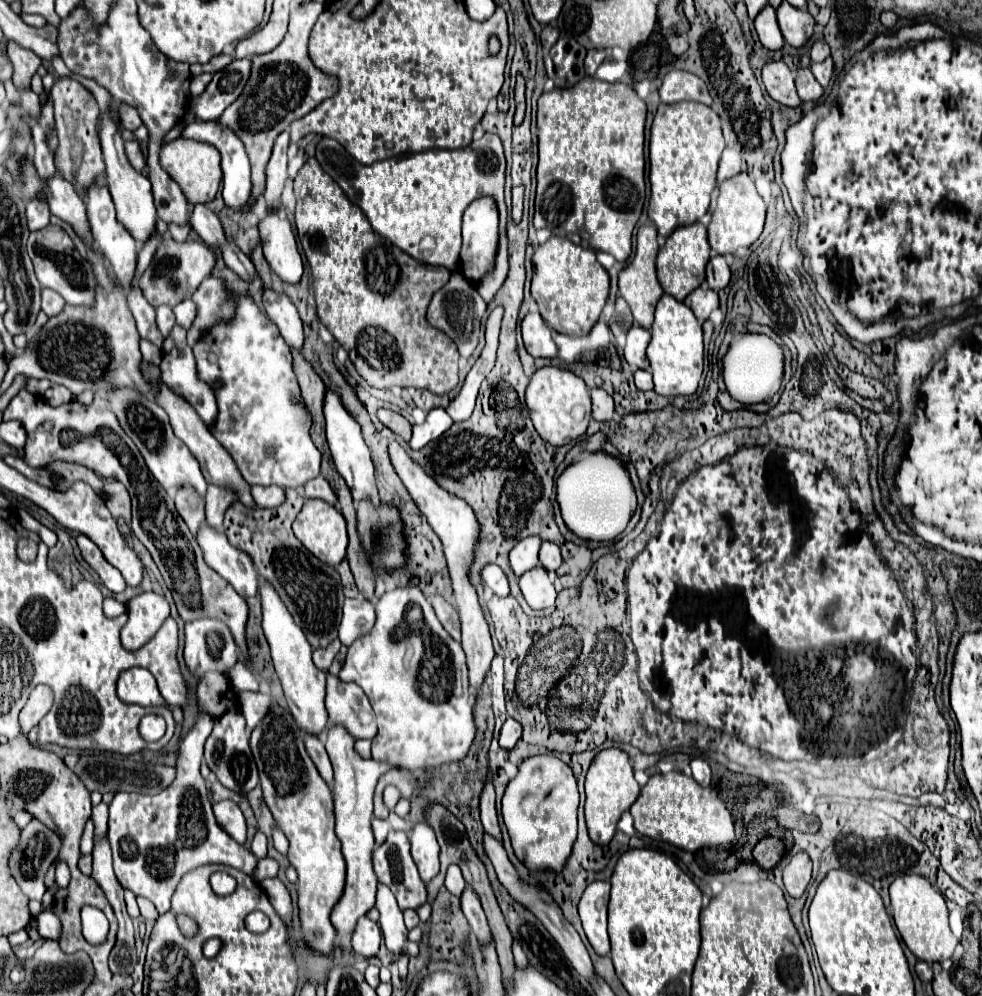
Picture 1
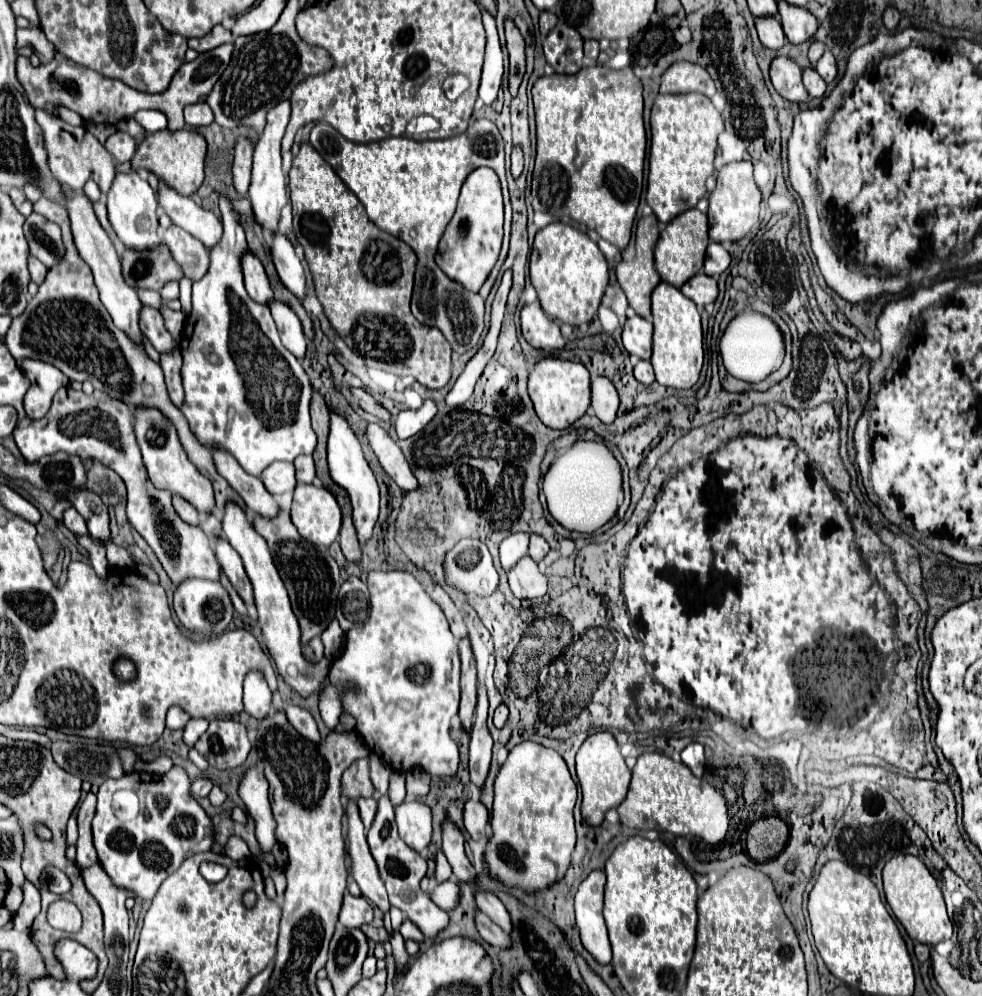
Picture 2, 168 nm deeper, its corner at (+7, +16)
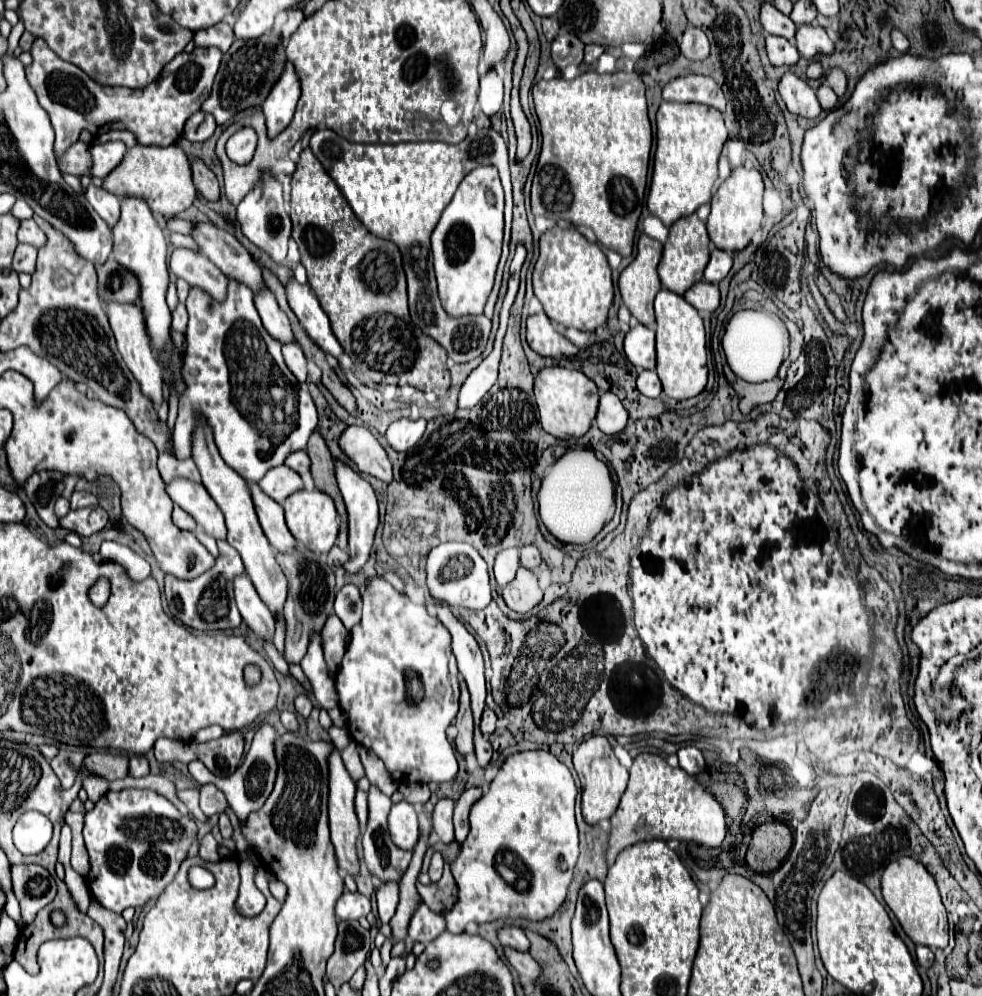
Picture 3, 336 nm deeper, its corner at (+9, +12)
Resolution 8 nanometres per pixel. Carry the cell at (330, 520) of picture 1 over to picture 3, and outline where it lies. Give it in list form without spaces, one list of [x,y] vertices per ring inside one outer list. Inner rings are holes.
[[[298,490],[292,496],[286,498],[284,502],[284,512],[286,512],[286,524],[288,530],[296,540],[300,540],[306,548],[318,554],[330,552],[330,548],[336,542],[338,536],[338,514],[332,498],[320,490]]]

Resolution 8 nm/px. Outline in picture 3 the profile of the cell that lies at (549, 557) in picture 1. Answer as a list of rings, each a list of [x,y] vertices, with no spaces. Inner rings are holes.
[[[522,546],[520,548],[520,562],[522,566],[526,566],[528,570],[536,570],[542,562],[542,556],[540,556],[540,550],[536,546]]]

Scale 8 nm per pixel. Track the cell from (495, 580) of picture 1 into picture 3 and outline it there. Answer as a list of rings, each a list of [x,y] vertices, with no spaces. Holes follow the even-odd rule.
[[[448,542],[436,546],[428,554],[428,564],[426,564],[426,574],[428,574],[428,588],[430,594],[438,600],[448,602],[450,606],[464,606],[472,610],[482,610],[490,604],[490,576],[488,576],[488,566],[478,556],[478,550],[470,544],[462,542]]]

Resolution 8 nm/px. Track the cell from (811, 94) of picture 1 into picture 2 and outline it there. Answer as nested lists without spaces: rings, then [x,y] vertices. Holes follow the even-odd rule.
[[[806,68],[804,70],[804,86],[810,92],[812,98],[824,98],[826,94],[826,82],[820,78],[820,74],[814,68]]]

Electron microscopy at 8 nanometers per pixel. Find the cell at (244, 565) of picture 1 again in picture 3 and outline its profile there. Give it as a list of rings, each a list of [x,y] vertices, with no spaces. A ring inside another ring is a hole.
[[[246,574],[234,578],[234,596],[236,596],[236,604],[242,618],[254,630],[254,634],[260,640],[272,640],[274,618],[266,608],[266,604],[262,604],[258,592],[254,592],[254,586],[250,584],[250,578]]]

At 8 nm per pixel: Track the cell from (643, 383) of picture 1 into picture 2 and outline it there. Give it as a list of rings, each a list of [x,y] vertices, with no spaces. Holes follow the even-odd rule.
[[[638,362],[636,364],[636,368],[634,368],[634,376],[636,376],[636,380],[638,382],[642,382],[642,384],[652,384],[654,382],[654,370],[652,370],[652,364],[650,362]]]

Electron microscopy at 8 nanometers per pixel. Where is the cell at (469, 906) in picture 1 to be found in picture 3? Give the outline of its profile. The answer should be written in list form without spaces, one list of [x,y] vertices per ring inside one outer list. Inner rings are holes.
[[[504,946],[504,956],[516,968],[522,980],[536,980],[540,976],[540,966],[528,952],[514,952],[514,948]]]

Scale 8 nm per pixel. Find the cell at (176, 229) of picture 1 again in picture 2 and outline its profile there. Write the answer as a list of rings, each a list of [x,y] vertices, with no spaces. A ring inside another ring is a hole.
[[[170,226],[162,234],[162,244],[170,250],[172,258],[180,264],[182,272],[190,280],[200,280],[210,266],[210,252],[178,226]]]

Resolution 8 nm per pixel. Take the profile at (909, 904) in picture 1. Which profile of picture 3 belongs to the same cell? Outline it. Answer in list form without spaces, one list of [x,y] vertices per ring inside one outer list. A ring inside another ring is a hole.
[[[914,858],[892,860],[882,874],[882,896],[884,896],[884,902],[888,904],[888,908],[898,918],[902,930],[914,944],[922,944],[928,948],[946,948],[948,946],[946,908],[940,900],[934,878],[920,862],[916,862]]]

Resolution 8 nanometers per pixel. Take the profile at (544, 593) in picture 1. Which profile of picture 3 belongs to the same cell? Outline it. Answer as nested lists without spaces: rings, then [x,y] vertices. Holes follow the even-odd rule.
[[[518,568],[516,578],[504,586],[504,602],[510,610],[526,614],[530,612],[536,604],[542,602],[542,590],[538,586],[538,578],[532,570],[528,568]]]

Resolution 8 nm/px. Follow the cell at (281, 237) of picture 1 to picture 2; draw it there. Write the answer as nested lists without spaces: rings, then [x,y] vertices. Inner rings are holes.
[[[272,236],[272,258],[274,258],[274,266],[278,270],[278,276],[282,280],[282,284],[300,300],[304,302],[308,296],[306,290],[306,274],[304,268],[300,264],[300,258],[294,252],[294,246],[288,242],[286,236]]]

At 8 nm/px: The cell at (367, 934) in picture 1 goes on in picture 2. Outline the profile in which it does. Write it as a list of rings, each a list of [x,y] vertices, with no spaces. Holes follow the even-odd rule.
[[[350,892],[344,894],[342,910],[340,910],[340,922],[346,928],[360,928],[364,924],[370,924],[374,918],[374,906],[362,898],[362,896],[352,896]]]

